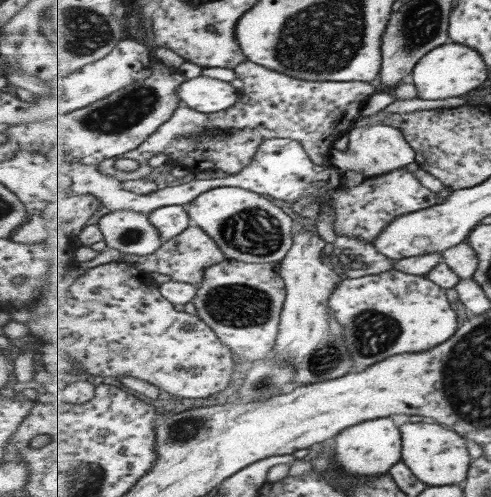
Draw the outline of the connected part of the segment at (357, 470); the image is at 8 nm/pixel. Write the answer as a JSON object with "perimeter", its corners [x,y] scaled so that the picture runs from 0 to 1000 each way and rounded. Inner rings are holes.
{"perimeter":[[[792,839],[711,859],[678,881],[678,889],[682,897],[678,930],[707,958],[772,962],[780,954],[794,954],[792,946],[798,946],[813,926],[819,926],[819,867],[815,859],[804,857],[804,845]]]}

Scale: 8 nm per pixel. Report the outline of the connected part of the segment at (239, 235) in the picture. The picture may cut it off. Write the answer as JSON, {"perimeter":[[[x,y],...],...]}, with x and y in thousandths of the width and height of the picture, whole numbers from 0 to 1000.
{"perimeter":[[[454,374],[413,386],[379,416],[393,451],[428,469],[464,521],[572,529],[597,497],[597,439],[523,386]]]}

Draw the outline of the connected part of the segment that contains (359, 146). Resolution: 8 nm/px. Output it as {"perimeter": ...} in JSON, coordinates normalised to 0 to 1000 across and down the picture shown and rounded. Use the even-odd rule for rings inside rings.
{"perimeter":[[[782,252],[723,256],[711,270],[711,290],[703,304],[678,298],[668,330],[686,338],[697,350],[705,344],[731,344],[745,358],[786,352],[813,344],[817,336],[833,336],[847,324],[849,308],[827,282],[827,274],[813,256]]]}

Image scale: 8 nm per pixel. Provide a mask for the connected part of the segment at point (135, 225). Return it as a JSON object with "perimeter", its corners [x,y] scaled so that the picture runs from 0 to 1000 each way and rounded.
{"perimeter":[[[238,423],[210,433],[198,453],[218,497],[255,513],[301,515],[334,491],[301,429]]]}

